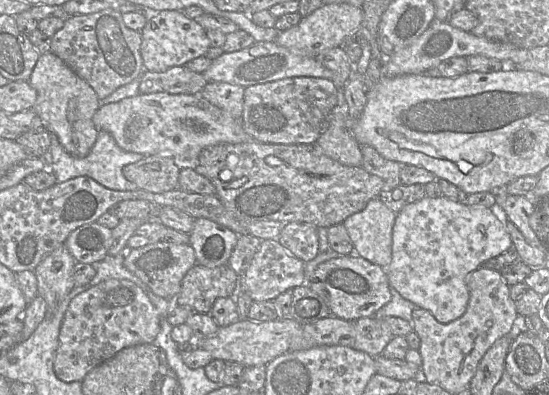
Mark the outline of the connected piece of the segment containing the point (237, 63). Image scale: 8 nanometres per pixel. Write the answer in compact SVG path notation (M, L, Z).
M255 41L251 46L235 51L223 52L204 71L206 82L226 82L242 87L262 84L290 77L317 77L333 79L333 72L315 57L295 54L277 45L274 41Z

